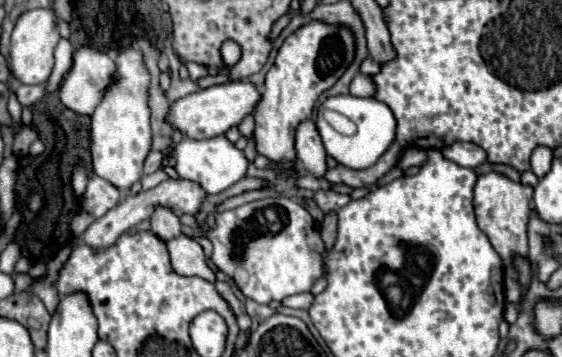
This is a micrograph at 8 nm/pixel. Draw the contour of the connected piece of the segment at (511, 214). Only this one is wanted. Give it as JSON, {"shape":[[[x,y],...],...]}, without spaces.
{"shape":[[[489,172],[479,176],[479,182],[475,184],[475,216],[477,224],[483,230],[483,234],[489,238],[497,254],[503,258],[505,264],[505,298],[511,304],[517,304],[521,298],[519,282],[517,282],[517,270],[513,266],[513,256],[521,254],[527,256],[527,220],[531,214],[531,196],[533,188],[523,186],[521,182],[513,182],[507,176],[499,172]]]}

